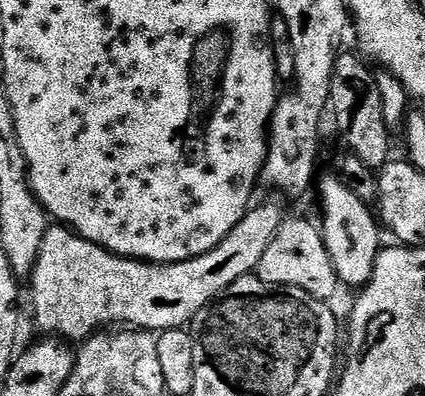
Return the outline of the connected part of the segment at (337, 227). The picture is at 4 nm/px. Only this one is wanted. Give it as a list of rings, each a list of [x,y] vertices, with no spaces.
[[[337,174],[322,176],[320,175],[317,180],[319,204],[323,207],[321,231],[325,250],[329,250],[329,258],[333,258],[333,270],[337,270],[339,279],[344,285],[368,284],[373,274],[373,266],[381,251],[381,243],[379,244],[380,221],[366,202],[357,194],[353,194],[351,187]]]

